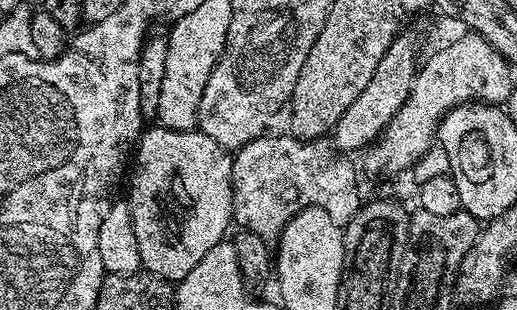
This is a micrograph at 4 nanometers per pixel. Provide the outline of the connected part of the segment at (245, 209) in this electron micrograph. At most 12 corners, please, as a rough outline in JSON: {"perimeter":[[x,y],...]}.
{"perimeter":[[259,135],[232,160],[232,217],[275,240],[302,209],[346,225],[356,167],[324,141]]}

